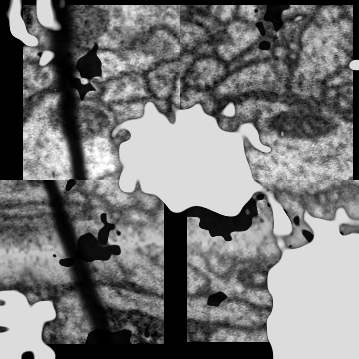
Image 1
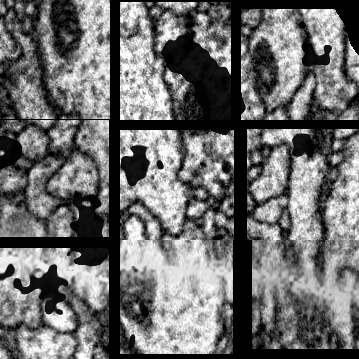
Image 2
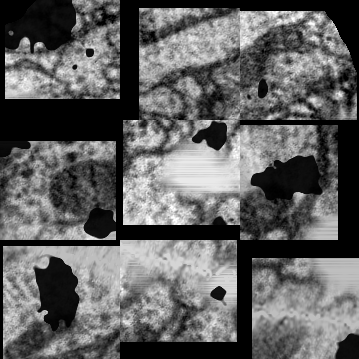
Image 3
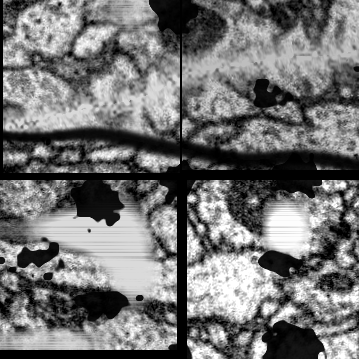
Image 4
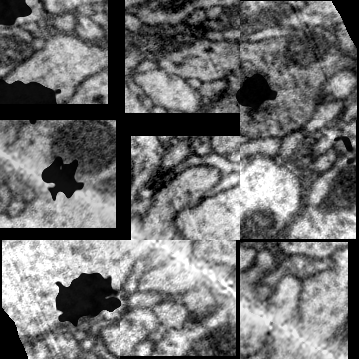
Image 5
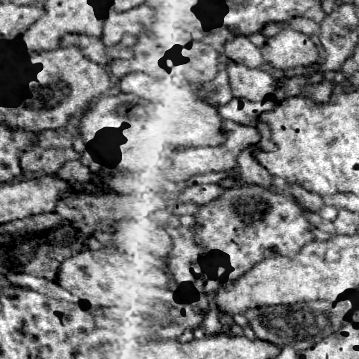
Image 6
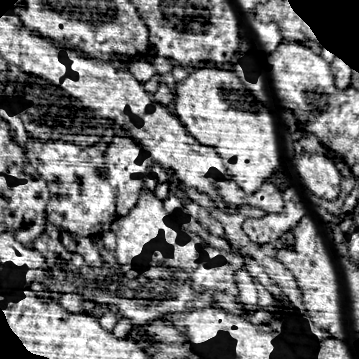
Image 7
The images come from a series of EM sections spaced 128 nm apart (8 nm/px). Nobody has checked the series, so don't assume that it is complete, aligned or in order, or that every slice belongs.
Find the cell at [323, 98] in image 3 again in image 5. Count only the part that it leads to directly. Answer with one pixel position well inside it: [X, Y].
[288, 143]

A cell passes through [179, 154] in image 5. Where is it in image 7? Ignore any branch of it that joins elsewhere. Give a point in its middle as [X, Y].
[208, 223]

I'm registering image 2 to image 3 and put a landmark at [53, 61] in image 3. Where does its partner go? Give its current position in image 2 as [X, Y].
[299, 99]

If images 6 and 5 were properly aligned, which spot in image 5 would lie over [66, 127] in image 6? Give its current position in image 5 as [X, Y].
[295, 189]

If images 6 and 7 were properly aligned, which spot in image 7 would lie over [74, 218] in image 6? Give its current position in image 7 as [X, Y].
[103, 122]

